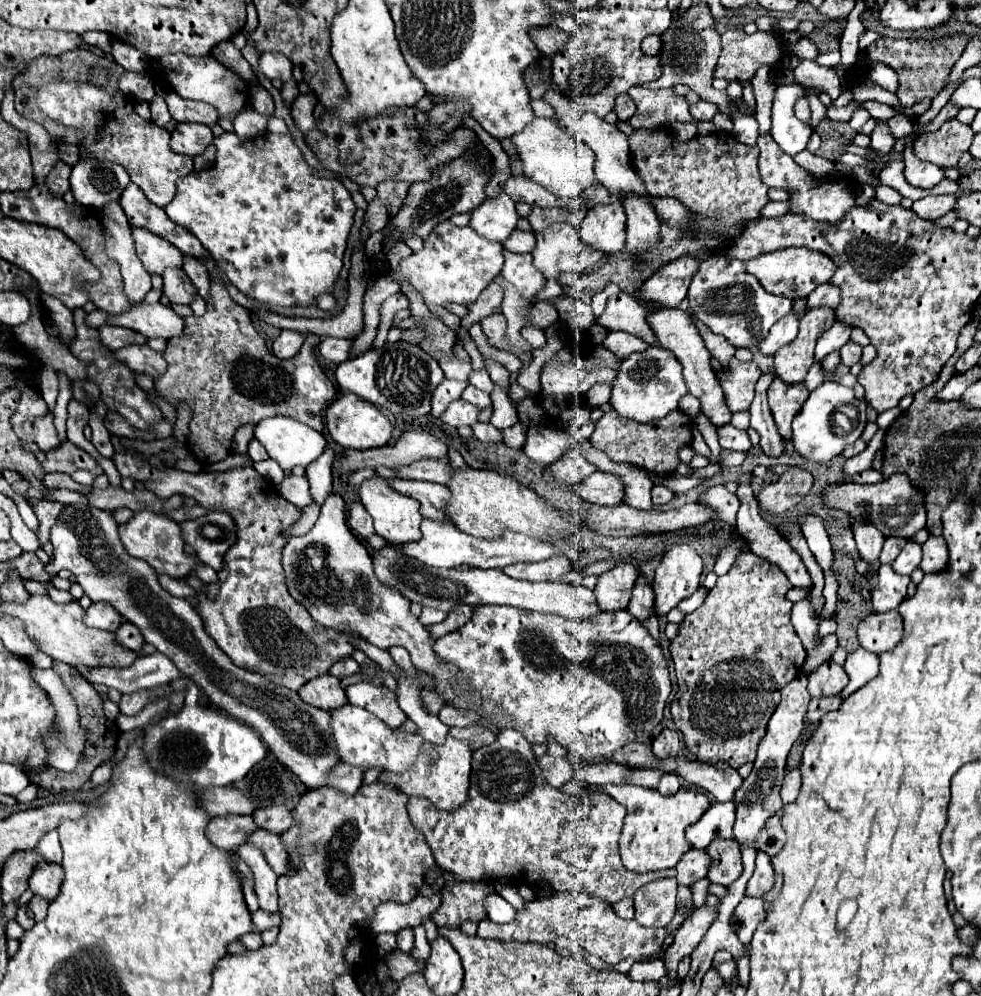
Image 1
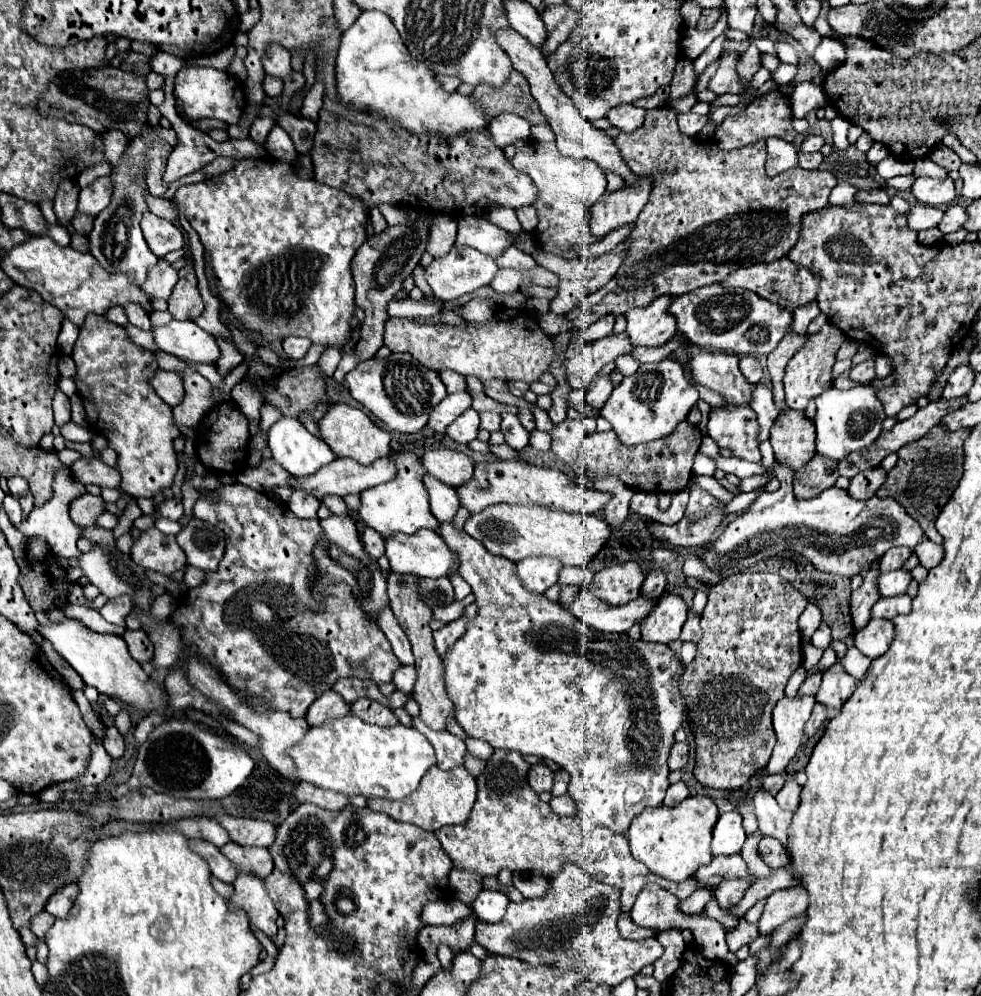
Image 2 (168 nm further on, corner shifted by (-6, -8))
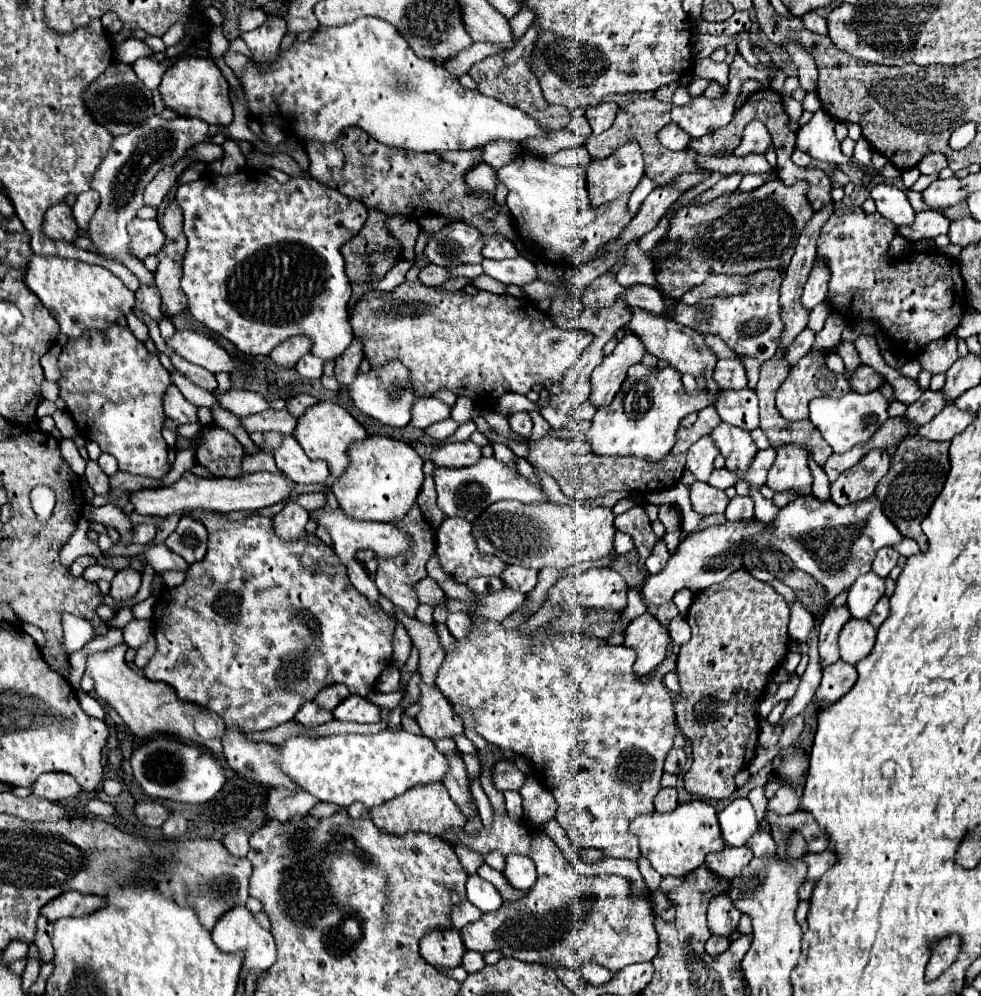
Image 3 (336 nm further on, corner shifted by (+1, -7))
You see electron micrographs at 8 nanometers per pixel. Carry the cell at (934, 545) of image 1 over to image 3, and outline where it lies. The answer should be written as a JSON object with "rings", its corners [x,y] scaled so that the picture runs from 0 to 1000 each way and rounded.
{"rings":[[[923,539],[916,547],[912,547],[912,551],[914,551],[914,553],[916,553],[916,557],[920,557],[920,559],[929,559],[929,557],[939,555],[939,551],[937,551],[935,543],[931,543],[931,541],[927,541],[927,539]]]}

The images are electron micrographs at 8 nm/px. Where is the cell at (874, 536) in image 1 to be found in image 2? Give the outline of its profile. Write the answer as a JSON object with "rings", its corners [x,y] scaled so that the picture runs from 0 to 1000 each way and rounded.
{"rings":[[[895,566],[889,568],[883,576],[881,576],[881,586],[879,590],[871,592],[869,594],[869,600],[866,600],[866,616],[869,616],[869,624],[871,624],[871,637],[875,633],[879,633],[883,629],[883,624],[887,622],[887,612],[889,608],[895,604]]]}

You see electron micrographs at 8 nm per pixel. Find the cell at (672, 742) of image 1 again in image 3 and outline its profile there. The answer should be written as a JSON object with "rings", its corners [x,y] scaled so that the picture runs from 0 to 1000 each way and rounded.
{"rings":[[[684,752],[680,756],[680,762],[678,762],[678,774],[692,778],[696,768],[698,768],[698,764],[700,764],[700,758],[698,758],[696,752]]]}

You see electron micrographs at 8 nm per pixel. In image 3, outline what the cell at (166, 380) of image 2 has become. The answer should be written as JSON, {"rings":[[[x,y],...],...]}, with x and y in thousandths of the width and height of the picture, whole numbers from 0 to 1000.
{"rings":[[[178,387],[170,389],[166,399],[166,409],[168,409],[168,417],[180,425],[203,425],[201,409],[193,405]]]}

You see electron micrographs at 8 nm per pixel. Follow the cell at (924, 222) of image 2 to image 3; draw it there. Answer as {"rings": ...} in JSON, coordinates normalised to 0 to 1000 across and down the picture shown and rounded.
{"rings":[[[894,186],[888,192],[894,204],[894,212],[912,226],[929,226],[933,222],[933,210],[927,206],[923,194],[912,186]]]}

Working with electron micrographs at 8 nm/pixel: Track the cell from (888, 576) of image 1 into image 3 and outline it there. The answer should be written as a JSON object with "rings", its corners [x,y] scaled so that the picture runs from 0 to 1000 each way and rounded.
{"rings":[[[898,599],[898,603],[892,607],[890,615],[886,617],[886,626],[888,626],[888,628],[892,628],[892,630],[896,630],[896,628],[906,619],[906,615],[908,615],[906,599]]]}

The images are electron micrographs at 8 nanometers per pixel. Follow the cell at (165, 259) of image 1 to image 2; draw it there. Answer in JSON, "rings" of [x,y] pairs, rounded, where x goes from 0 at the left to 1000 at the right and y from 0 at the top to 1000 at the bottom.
{"rings":[[[163,259],[163,263],[151,273],[151,279],[149,279],[145,291],[153,301],[157,301],[157,299],[171,301],[179,281],[181,281],[181,271],[177,271],[175,265],[171,265]]]}

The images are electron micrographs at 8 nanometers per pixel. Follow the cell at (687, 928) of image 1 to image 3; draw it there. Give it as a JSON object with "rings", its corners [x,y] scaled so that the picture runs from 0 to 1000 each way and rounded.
{"rings":[[[843,852],[839,856],[823,856],[819,860],[821,868],[823,868],[823,883],[833,885],[833,881],[837,881],[837,877],[841,877],[845,870],[849,870],[849,856],[843,856]]]}

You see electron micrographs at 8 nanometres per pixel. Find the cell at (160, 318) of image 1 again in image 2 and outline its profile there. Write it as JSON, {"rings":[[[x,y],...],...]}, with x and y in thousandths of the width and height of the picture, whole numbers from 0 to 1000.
{"rings":[[[175,321],[173,325],[155,331],[157,341],[165,353],[177,355],[183,361],[194,361],[202,365],[220,365],[224,359],[224,349],[220,339],[200,327],[196,321]]]}

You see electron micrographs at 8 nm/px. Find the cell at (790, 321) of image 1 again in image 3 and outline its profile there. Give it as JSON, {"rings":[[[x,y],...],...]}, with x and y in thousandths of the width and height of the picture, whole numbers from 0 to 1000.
{"rings":[[[831,264],[829,272],[825,276],[825,282],[819,288],[819,296],[817,296],[817,306],[823,312],[827,312],[833,304],[839,304],[843,282],[845,282],[845,270],[841,270],[841,264],[837,264],[837,266]]]}

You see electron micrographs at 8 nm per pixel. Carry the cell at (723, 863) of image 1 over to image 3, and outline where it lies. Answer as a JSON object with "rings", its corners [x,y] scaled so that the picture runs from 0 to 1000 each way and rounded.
{"rings":[[[731,899],[723,905],[723,915],[721,915],[721,925],[725,937],[731,939],[745,939],[745,935],[751,933],[755,915],[747,911],[747,905],[741,899]]]}

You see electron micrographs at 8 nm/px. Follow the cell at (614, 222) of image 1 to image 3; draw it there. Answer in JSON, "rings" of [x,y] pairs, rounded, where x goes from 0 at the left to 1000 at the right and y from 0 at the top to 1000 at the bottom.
{"rings":[[[633,146],[621,160],[604,162],[598,170],[598,192],[602,208],[609,210],[635,194],[643,194],[655,174],[655,158],[651,146]]]}

